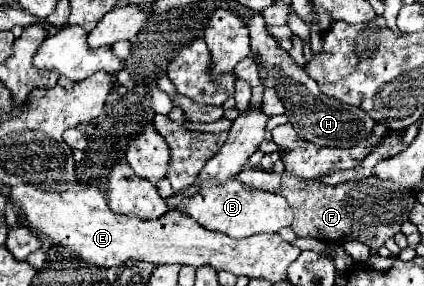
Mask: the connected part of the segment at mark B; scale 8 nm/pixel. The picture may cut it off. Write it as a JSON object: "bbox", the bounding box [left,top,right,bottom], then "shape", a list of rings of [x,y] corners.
{"bbox":[183,178,293,238],"shape":[[[229,178],[229,182],[201,182],[193,196],[183,198],[183,212],[195,218],[203,228],[223,232],[231,238],[249,238],[259,232],[279,232],[281,228],[291,226],[293,220],[293,212],[283,196],[255,190],[237,178]]]}

